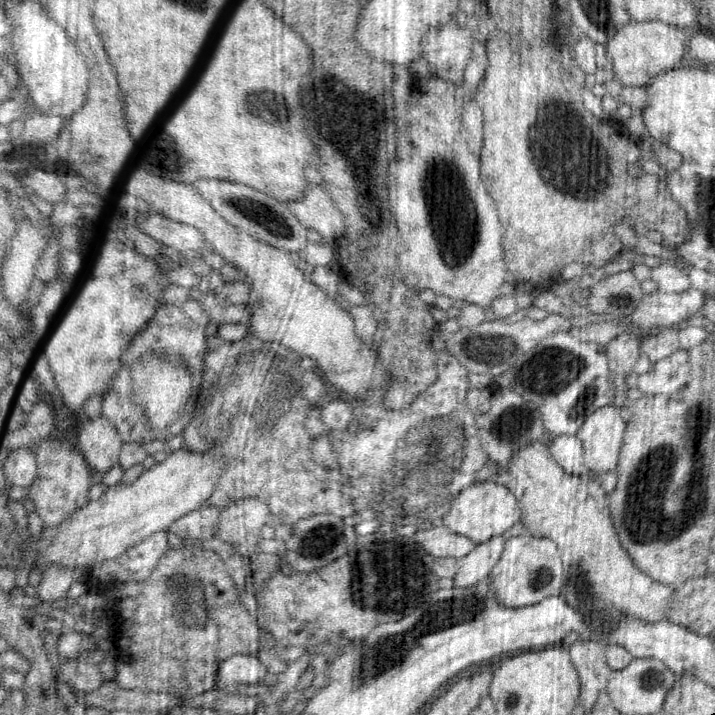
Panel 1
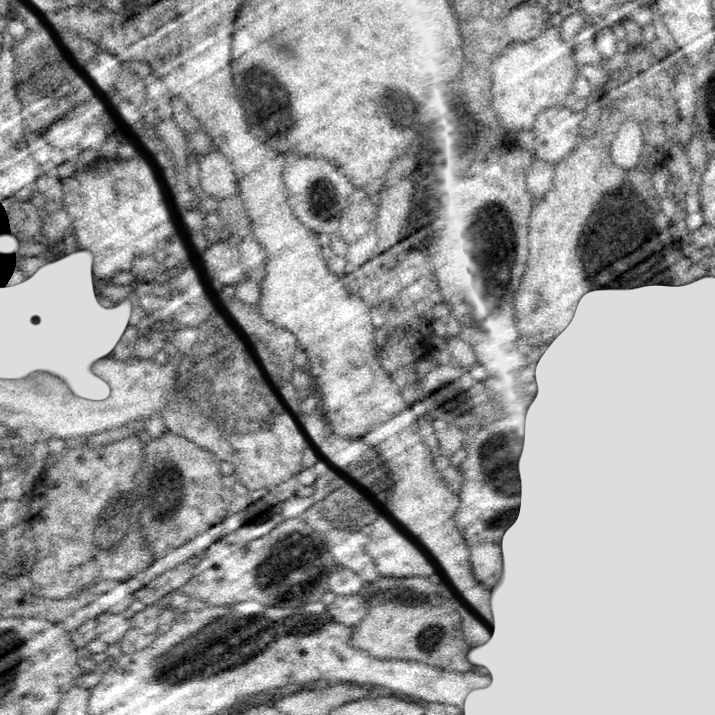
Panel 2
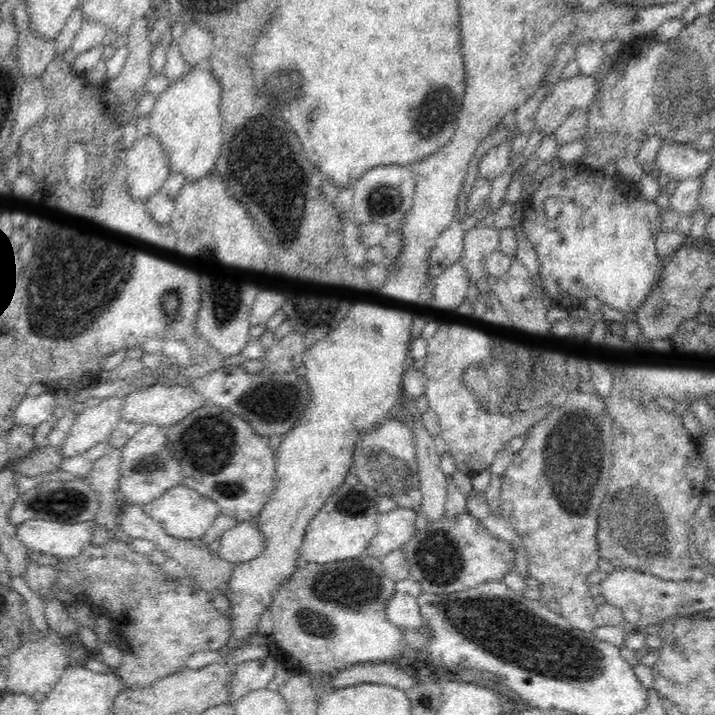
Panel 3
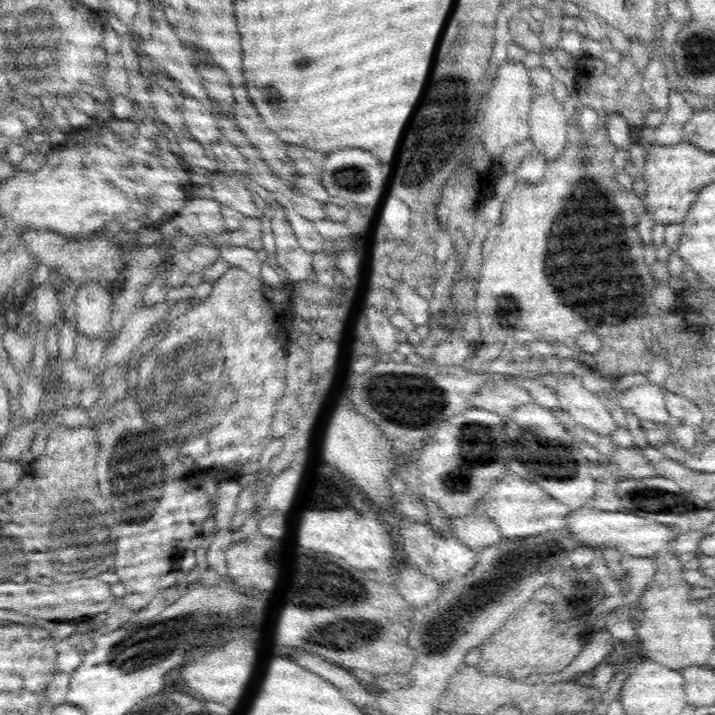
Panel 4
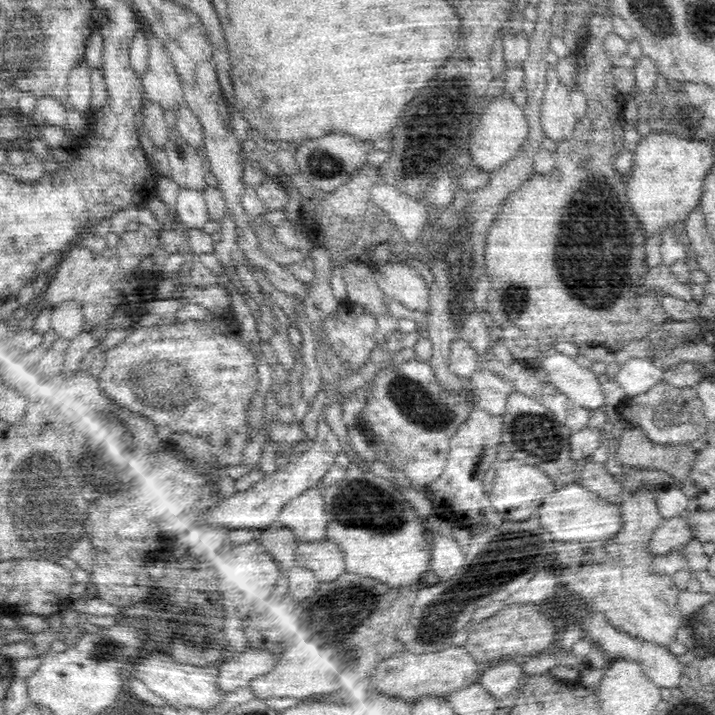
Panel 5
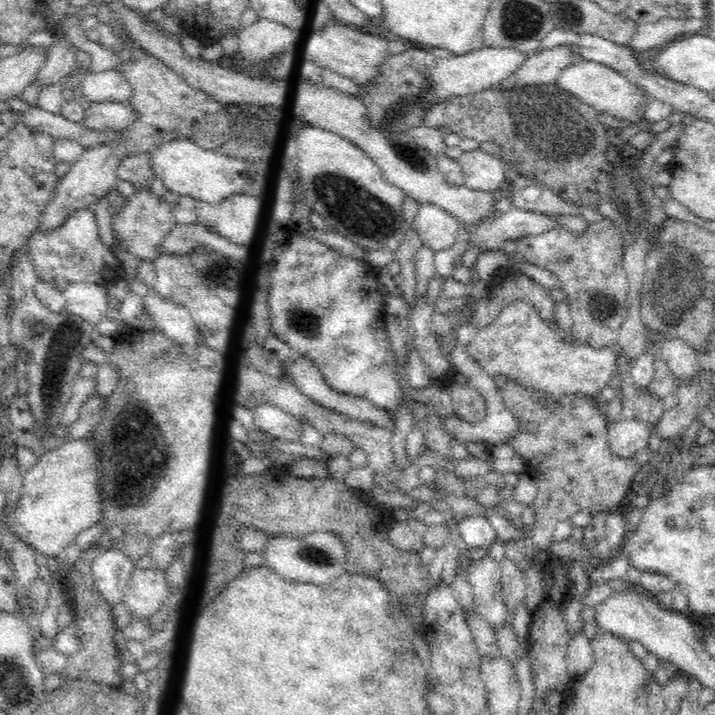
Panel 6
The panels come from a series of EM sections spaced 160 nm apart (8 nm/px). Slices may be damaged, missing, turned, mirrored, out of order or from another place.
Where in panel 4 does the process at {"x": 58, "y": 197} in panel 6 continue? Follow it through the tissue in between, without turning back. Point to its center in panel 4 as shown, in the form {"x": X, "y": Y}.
{"x": 678, "y": 635}

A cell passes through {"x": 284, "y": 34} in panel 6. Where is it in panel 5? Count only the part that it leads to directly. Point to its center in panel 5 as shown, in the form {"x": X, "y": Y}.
{"x": 501, "y": 681}

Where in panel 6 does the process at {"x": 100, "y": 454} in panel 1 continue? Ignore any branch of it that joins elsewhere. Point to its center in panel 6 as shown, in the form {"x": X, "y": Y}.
{"x": 625, "y": 437}

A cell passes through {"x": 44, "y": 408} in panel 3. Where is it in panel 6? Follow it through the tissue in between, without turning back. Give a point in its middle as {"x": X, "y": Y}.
{"x": 88, "y": 300}

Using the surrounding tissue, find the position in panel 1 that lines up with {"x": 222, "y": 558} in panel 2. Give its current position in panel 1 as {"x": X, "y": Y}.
{"x": 309, "y": 594}

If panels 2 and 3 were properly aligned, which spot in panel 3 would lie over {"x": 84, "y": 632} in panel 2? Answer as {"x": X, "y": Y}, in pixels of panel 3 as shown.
{"x": 633, "y": 625}

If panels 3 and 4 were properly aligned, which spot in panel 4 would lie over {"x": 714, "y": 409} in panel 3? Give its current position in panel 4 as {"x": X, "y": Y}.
{"x": 12, "y": 461}

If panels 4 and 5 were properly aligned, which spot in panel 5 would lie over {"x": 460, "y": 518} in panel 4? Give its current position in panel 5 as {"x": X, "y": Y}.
{"x": 473, "y": 520}

